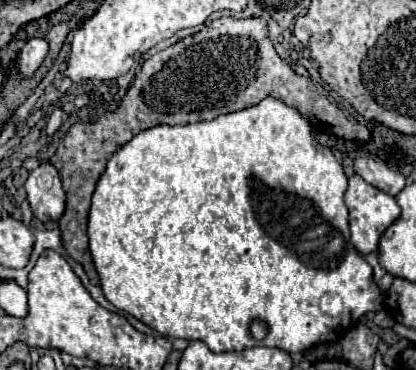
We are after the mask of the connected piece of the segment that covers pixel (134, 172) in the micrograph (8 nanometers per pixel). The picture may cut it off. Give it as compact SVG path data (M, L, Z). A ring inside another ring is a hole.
M264 97L252 107L220 115L212 121L200 121L192 125L156 125L152 129L140 131L108 159L108 165L100 175L96 191L92 195L88 239L104 297L114 307L134 315L158 333L166 337L204 341L214 353L242 351L258 345L278 347L286 353L298 353L316 343L336 341L362 315L368 311L380 311L384 303L384 295L372 279L372 267L350 243L348 209L344 209L344 191L347 186L348 178L343 166L336 161L328 147L322 147L312 137L310 121L300 115L298 109L286 105L276 97ZM258 187L264 187L264 195L252 197Z

